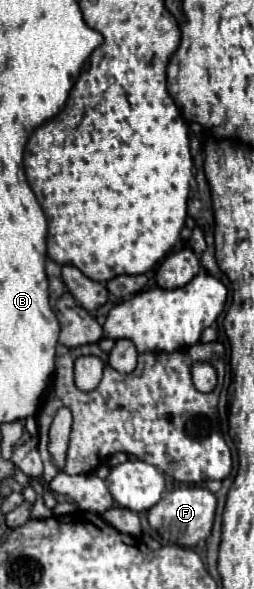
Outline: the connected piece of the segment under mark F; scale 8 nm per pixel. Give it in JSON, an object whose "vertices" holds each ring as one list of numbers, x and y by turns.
{"vertices":[[195,484,194,487,178,487,164,493,162,499,148,511,148,523,170,543,182,547,194,547,198,541,210,535,214,523,214,511,216,511,216,497,208,489,204,489,204,486]]}

